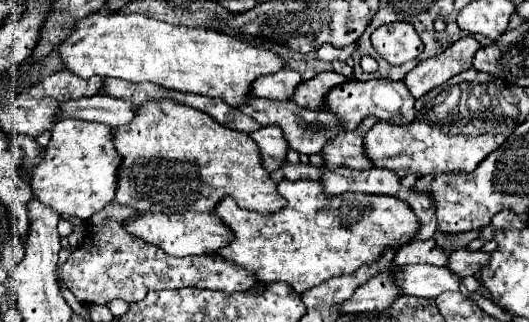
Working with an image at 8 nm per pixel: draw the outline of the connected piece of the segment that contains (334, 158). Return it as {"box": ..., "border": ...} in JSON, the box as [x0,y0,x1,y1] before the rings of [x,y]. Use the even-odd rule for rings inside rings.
{"box":[321,117,377,171],"border":[[[367,117],[367,119],[363,119],[363,123],[357,129],[341,133],[335,139],[331,139],[331,143],[327,143],[327,147],[323,147],[323,151],[321,151],[325,167],[335,169],[335,167],[343,165],[343,167],[359,169],[359,171],[373,167],[371,161],[363,155],[363,135],[375,123],[377,123],[375,117]]]}

